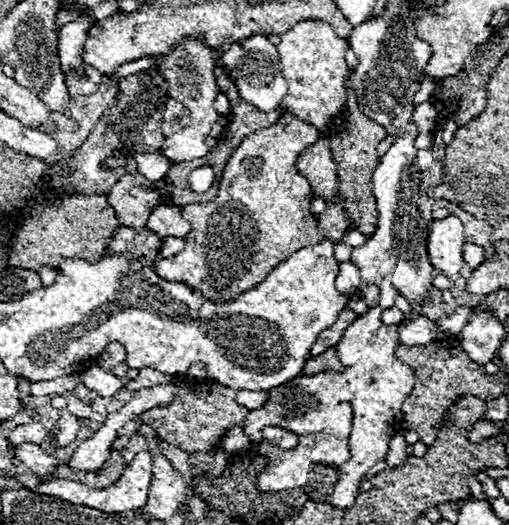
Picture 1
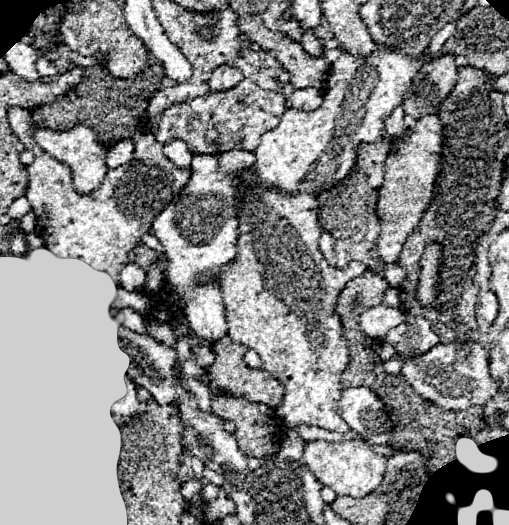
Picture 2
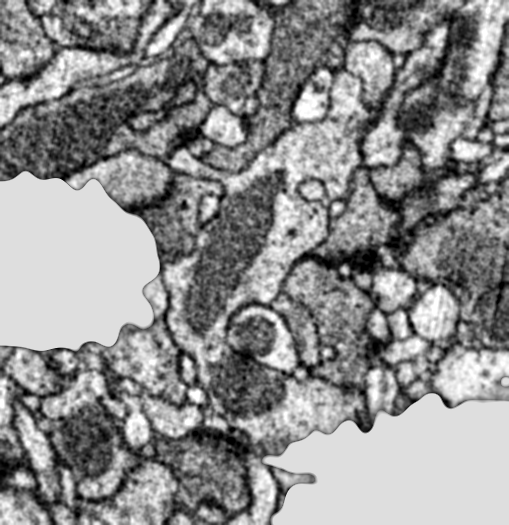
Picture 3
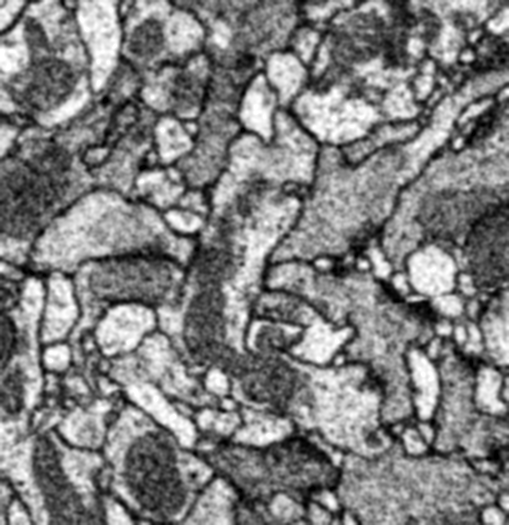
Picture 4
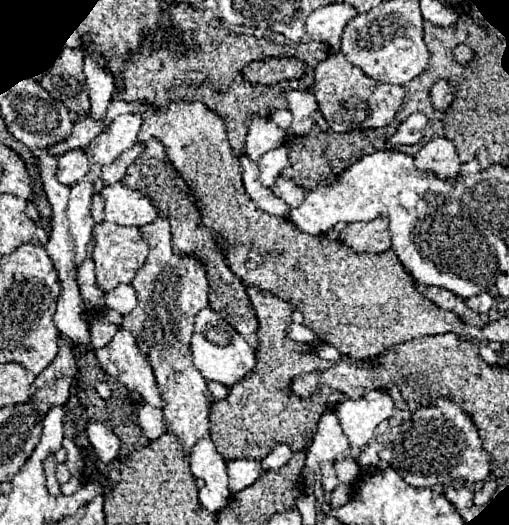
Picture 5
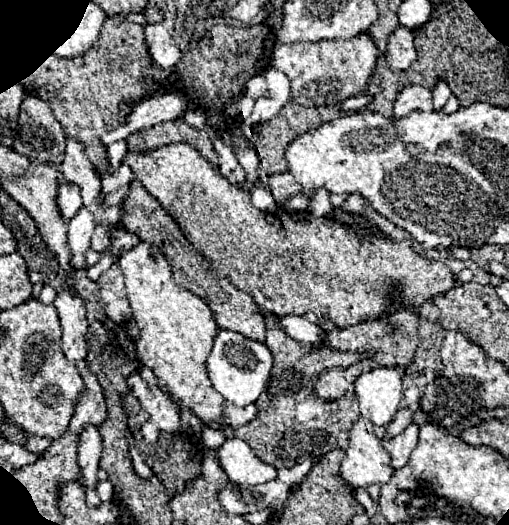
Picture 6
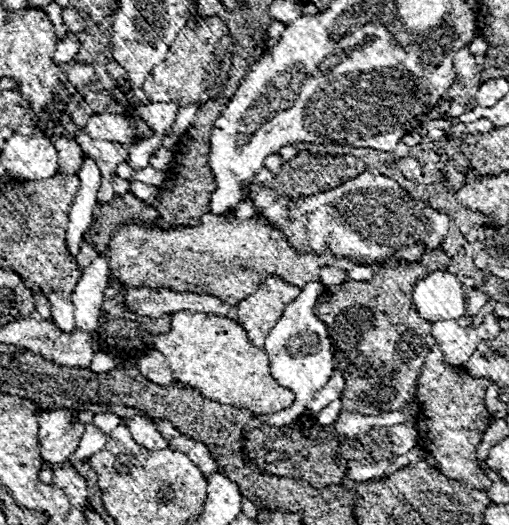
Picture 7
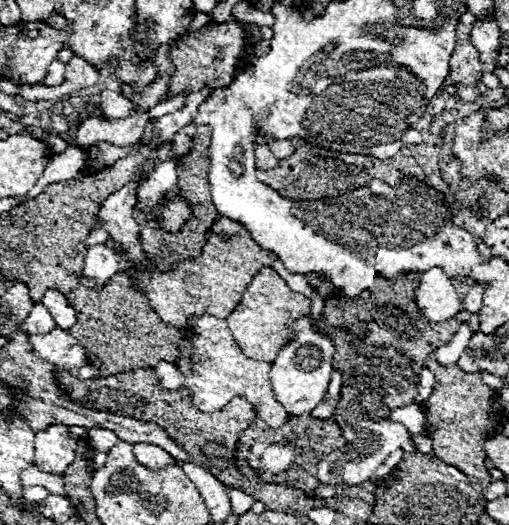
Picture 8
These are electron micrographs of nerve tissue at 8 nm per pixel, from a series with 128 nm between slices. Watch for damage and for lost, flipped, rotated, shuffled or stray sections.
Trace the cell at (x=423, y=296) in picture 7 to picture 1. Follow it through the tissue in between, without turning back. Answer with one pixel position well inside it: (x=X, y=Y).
(x=446, y=236)

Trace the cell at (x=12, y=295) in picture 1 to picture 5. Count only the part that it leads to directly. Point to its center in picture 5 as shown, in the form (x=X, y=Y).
(x=66, y=83)

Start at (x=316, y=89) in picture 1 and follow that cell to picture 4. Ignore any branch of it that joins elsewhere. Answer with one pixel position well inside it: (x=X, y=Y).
(x=307, y=41)

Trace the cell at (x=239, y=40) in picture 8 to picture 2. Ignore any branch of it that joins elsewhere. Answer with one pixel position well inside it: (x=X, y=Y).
(x=414, y=337)

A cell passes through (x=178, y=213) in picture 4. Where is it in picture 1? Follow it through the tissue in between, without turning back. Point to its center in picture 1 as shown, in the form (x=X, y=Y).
(x=172, y=246)

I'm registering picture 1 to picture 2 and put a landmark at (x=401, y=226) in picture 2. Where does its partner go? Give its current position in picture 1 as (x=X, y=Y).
(x=116, y=206)

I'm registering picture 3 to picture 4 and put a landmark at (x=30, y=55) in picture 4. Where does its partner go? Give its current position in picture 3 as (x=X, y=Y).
(x=101, y=3)

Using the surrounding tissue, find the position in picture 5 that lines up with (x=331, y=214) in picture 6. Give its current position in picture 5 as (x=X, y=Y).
(x=341, y=240)

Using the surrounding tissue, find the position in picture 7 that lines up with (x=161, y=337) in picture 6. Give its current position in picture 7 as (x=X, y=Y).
(x=222, y=375)

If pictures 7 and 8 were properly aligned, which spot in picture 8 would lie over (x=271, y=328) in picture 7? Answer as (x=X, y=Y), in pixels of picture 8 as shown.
(x=270, y=338)

